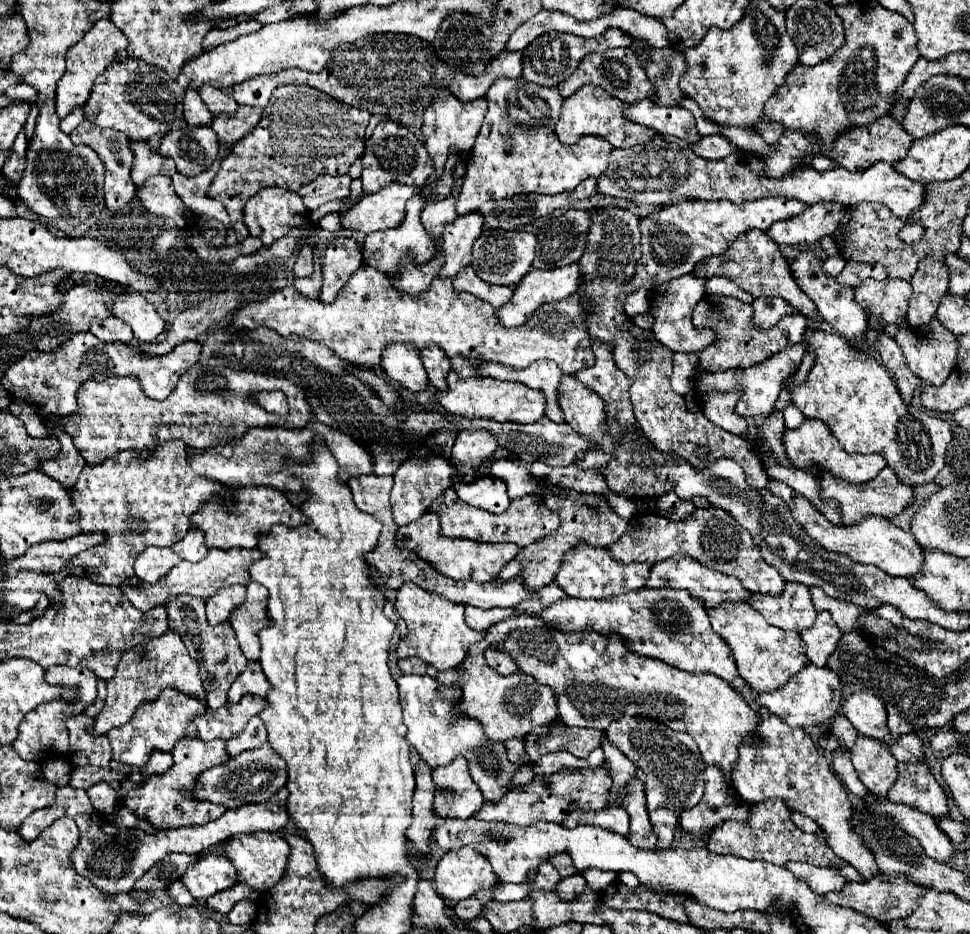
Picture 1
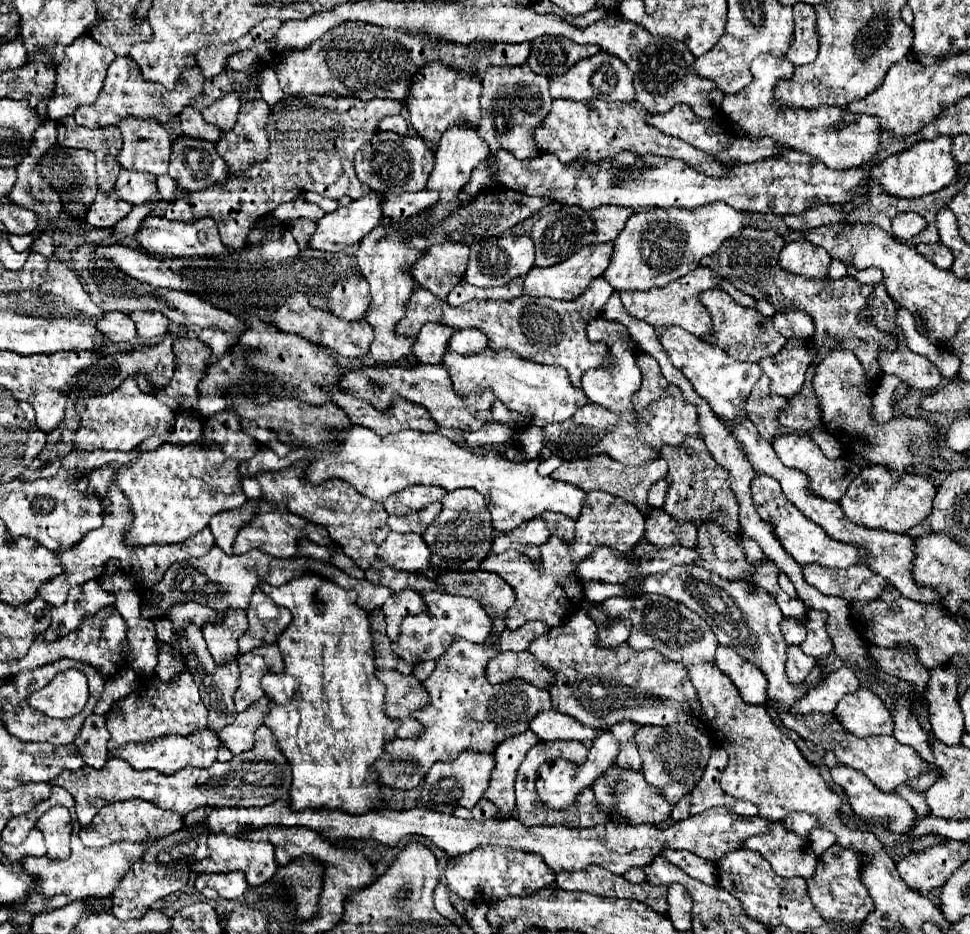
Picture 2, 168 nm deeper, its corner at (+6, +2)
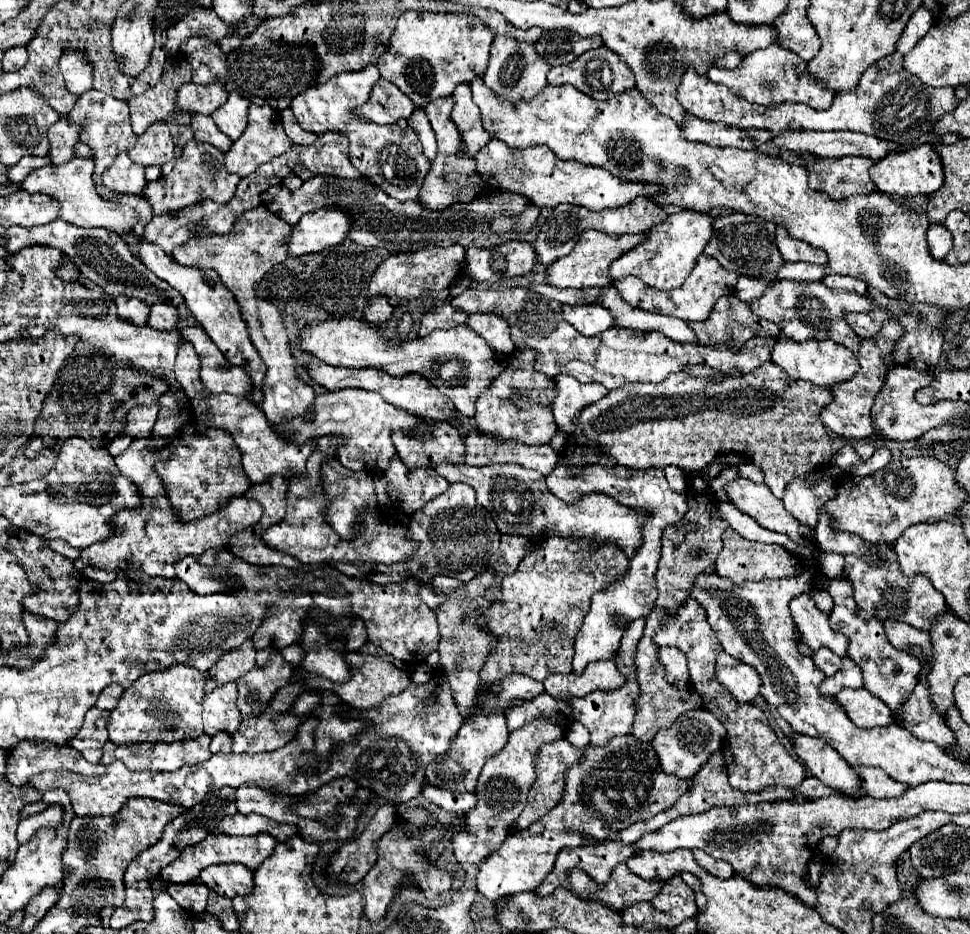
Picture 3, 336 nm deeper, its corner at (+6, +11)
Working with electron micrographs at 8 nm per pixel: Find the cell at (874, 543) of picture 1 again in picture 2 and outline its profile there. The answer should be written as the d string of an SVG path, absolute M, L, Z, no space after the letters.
M756 476L750 484L750 492L752 492L752 502L754 502L760 518L774 526L774 534L778 536L780 544L786 548L788 554L792 554L792 558L798 564L818 562L818 564L824 564L828 568L848 568L848 566L854 566L854 564L862 564L866 560L868 552L864 548L832 540L830 536L826 536L824 528L820 528L818 524L812 524L812 520L808 520L784 496L784 492L780 492L780 484L776 480L772 480L772 476Z

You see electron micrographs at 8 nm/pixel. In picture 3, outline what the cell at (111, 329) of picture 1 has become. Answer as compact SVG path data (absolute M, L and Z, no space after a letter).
M120 295L120 297L116 297L116 307L118 307L122 319L132 319L132 323L136 323L140 327L148 323L148 315L150 315L148 303L134 299L134 297Z

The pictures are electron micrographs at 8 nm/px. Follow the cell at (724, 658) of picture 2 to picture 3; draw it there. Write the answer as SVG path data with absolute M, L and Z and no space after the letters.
M724 651L716 659L716 679L734 695L740 703L750 703L760 691L760 677L754 667L736 663Z

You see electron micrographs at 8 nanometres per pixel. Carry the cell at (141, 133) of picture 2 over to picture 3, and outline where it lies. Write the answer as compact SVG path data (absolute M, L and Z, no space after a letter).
M156 123L148 127L144 135L138 137L134 149L128 151L130 159L140 165L164 165L174 155L174 143L166 123Z

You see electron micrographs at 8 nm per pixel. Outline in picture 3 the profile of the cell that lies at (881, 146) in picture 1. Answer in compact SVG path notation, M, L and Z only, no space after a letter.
M772 43L772 47L746 55L740 61L740 65L734 69L710 67L708 77L718 85L726 85L734 95L746 99L748 103L756 103L764 107L778 105L778 103L806 103L808 107L828 109L832 105L834 93L822 81L812 79L806 67L808 67L806 61L800 59L796 53Z

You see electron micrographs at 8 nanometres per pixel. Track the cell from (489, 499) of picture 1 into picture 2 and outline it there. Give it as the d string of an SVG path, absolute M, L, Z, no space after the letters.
M458 488L446 492L442 504L440 516L436 516L434 524L422 536L432 552L432 564L448 566L454 572L476 570L476 564L492 550L492 520L486 498L474 488Z

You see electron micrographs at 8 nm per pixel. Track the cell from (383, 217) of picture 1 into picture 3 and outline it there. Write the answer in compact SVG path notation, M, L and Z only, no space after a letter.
M326 207L324 211L312 211L304 215L286 239L288 257L310 255L324 251L332 245L342 243L348 237L348 215L336 211L336 207Z

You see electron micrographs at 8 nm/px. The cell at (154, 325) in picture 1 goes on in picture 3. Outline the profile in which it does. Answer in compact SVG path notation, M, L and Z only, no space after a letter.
M154 303L152 315L148 317L148 325L158 331L172 331L178 323L178 317L180 317L180 311L176 307L166 303Z

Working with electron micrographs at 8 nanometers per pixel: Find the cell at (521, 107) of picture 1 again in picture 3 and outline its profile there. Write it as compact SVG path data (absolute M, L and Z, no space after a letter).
M498 35L492 43L490 51L490 63L484 73L484 83L496 91L506 101L520 101L520 99L532 99L546 87L546 73L550 71L550 65L536 53L536 49L520 39L512 39L508 35Z

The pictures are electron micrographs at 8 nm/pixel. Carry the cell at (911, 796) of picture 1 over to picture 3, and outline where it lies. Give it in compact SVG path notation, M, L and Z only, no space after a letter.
M842 577L832 579L832 583L828 585L826 591L832 595L834 605L836 605L830 611L832 629L850 639L848 655L858 663L858 667L864 673L864 689L868 689L872 695L880 697L892 711L898 711L902 707L904 699L908 697L908 693L912 691L912 687L916 685L916 679L920 673L920 663L916 663L916 659L912 659L912 655L898 651L890 645L880 619L876 619L874 615L866 613L864 609L860 609L856 605L856 601L852 597L852 585L848 583L848 579L842 579Z

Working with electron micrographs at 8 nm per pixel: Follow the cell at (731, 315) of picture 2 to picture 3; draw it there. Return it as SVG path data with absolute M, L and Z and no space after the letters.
M736 295L720 297L708 319L690 321L688 327L696 333L698 343L702 345L734 343L736 347L740 347L742 343L760 333L780 333L780 329L774 323L760 319L758 315L752 315L748 303L742 303Z

